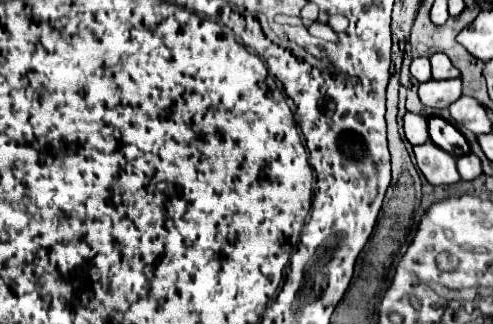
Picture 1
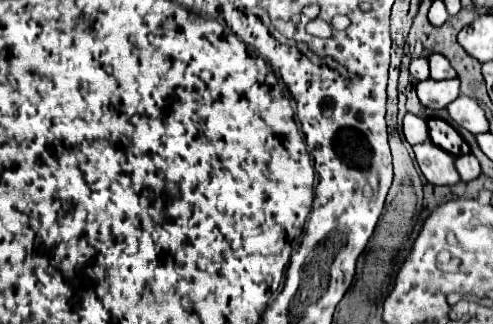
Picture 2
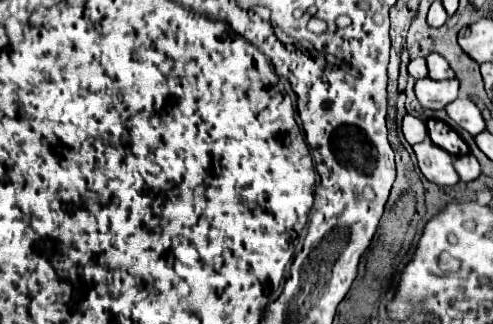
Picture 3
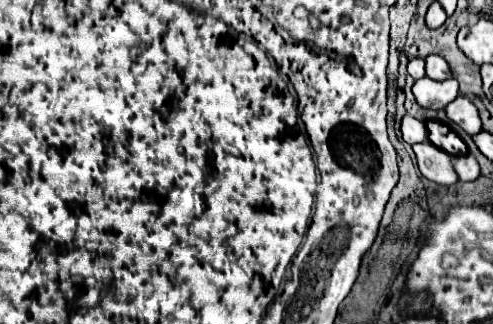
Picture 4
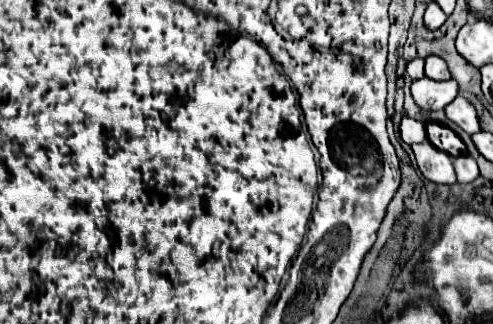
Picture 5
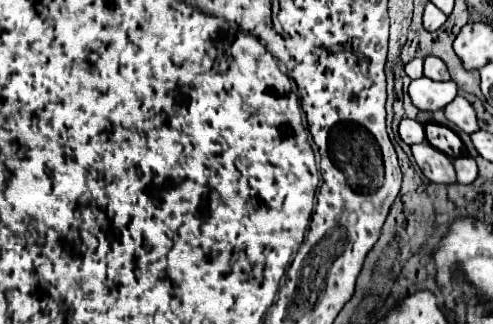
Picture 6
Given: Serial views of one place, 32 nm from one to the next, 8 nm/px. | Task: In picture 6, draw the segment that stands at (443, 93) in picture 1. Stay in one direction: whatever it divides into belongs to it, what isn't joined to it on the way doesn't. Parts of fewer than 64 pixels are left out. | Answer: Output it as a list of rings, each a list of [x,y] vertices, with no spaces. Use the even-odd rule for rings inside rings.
[[[418,78],[418,80],[410,82],[408,94],[412,98],[412,104],[418,110],[434,112],[434,110],[442,110],[446,104],[450,104],[450,100],[456,96],[456,84],[452,80],[434,82],[430,78]]]

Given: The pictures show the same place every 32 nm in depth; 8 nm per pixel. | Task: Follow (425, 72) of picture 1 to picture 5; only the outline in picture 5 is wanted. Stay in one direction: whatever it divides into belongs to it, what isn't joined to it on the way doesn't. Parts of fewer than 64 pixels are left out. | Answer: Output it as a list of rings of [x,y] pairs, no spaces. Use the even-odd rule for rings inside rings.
[[[414,58],[406,64],[406,72],[410,78],[422,78],[424,76],[424,60],[422,58]]]

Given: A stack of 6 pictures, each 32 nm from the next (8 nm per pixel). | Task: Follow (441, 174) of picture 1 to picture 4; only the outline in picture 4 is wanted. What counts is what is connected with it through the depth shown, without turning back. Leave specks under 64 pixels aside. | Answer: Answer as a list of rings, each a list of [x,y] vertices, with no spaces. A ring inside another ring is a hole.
[[[420,142],[412,146],[416,160],[418,160],[418,168],[422,172],[424,178],[436,182],[436,184],[444,184],[444,186],[452,186],[456,184],[458,176],[452,168],[452,156],[448,156],[444,150],[436,148],[432,142]]]

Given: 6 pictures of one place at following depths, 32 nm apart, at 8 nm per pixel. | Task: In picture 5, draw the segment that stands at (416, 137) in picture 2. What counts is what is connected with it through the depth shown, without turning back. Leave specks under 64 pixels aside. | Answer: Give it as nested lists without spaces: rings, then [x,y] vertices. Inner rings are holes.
[[[404,116],[400,122],[400,136],[406,144],[418,144],[426,140],[426,128],[422,122]]]

